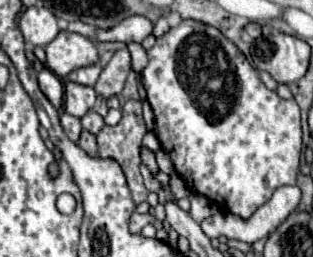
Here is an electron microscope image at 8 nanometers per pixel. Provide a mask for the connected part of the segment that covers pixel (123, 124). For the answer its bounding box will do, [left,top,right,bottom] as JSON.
[96,99,148,205]

